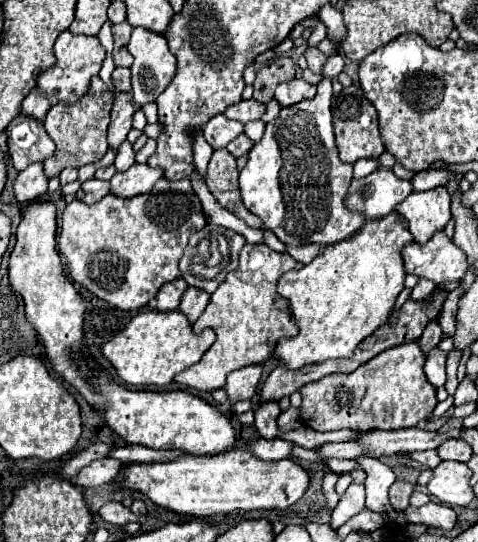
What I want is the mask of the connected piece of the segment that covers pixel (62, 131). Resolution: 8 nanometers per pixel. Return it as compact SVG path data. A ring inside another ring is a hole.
M95 77L95 81L91 81L91 89L87 91L87 97L83 97L83 101L79 101L79 105L73 105L71 109L65 109L67 105L55 105L49 109L43 125L45 125L47 135L55 141L57 149L55 149L53 157L49 157L43 163L47 179L59 177L59 173L65 167L81 167L87 163L95 163L107 153L105 137L107 137L111 105L113 105L113 95L107 91L105 83L99 77Z

